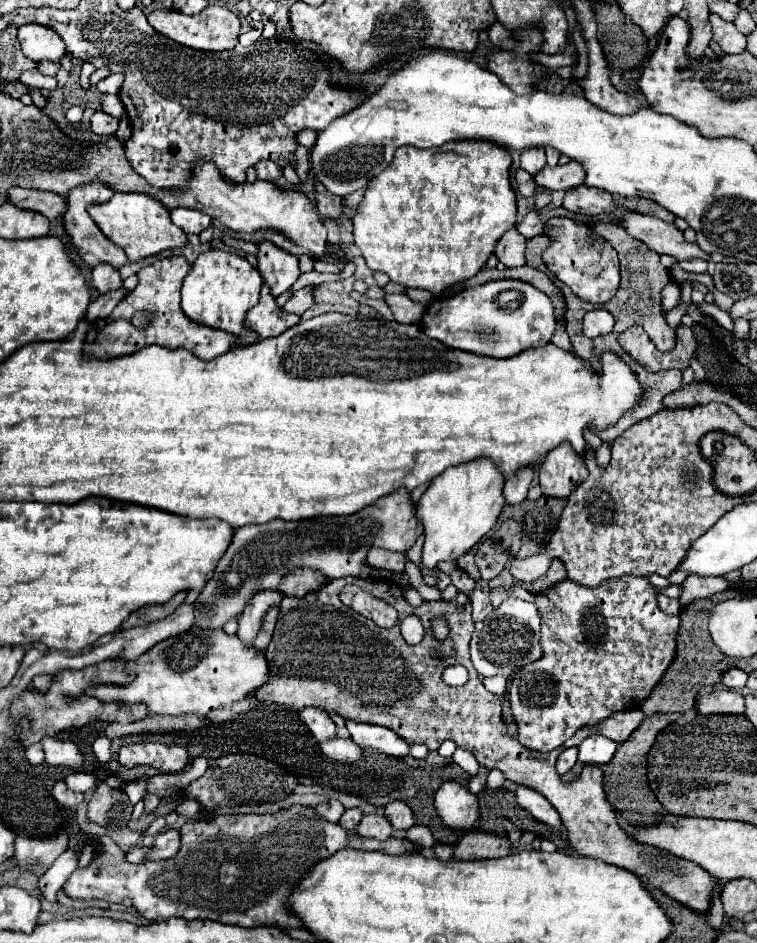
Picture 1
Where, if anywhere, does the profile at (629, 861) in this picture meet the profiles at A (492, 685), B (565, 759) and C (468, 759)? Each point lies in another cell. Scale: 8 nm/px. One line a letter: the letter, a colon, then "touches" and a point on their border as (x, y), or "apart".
A: touches (491, 691)
B: touches (556, 760)
C: touches (471, 752)

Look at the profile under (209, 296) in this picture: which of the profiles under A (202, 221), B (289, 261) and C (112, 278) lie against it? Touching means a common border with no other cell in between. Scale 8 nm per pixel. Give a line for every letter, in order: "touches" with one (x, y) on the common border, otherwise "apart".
A: apart
B: touches (261, 275)
C: apart

